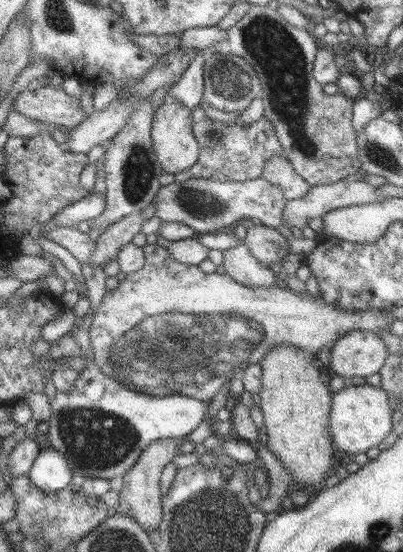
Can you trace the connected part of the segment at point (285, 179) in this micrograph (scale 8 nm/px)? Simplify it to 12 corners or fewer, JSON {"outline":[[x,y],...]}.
{"outline":[[283,155],[266,162],[260,177],[278,187],[286,200],[310,187]]}

